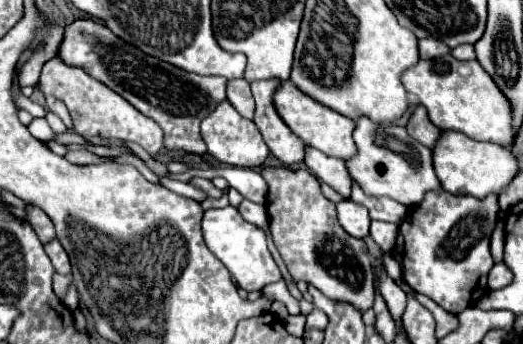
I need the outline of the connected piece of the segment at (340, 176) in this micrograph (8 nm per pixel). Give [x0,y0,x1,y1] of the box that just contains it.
[305,147,352,199]

